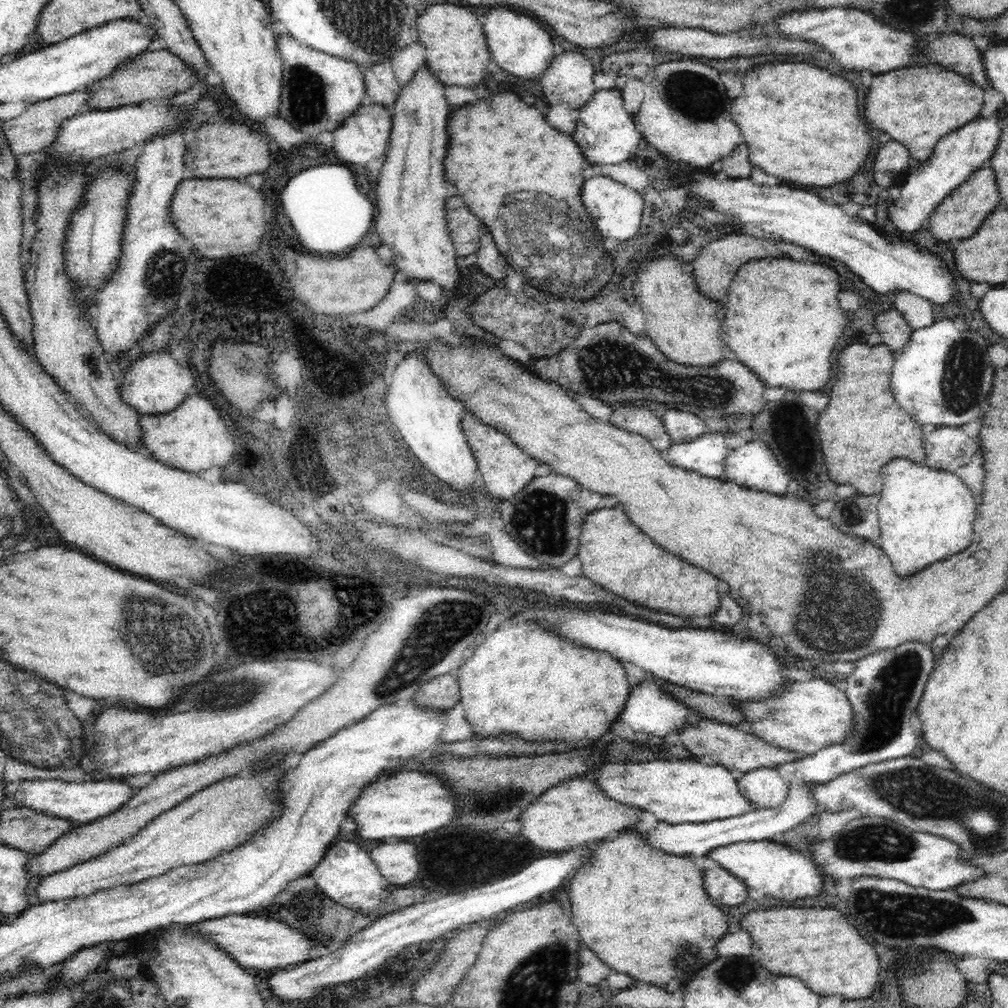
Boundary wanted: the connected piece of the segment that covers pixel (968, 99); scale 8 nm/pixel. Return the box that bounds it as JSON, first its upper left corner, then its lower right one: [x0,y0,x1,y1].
[865,63,984,188]

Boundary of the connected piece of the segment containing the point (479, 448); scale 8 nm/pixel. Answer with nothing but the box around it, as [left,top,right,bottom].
[460,409,540,500]

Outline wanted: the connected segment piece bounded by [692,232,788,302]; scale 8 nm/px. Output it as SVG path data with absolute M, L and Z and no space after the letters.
M738 232L733 235L722 235L714 238L708 244L702 246L696 258L692 261L694 266L693 280L696 282L698 292L715 302L724 302L729 294L729 287L733 277L742 265L750 260L760 260L764 256L788 256L776 247L776 241L763 237L758 238Z

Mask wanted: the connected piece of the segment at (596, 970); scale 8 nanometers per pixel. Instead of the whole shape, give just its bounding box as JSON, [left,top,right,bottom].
[568,826,728,989]

